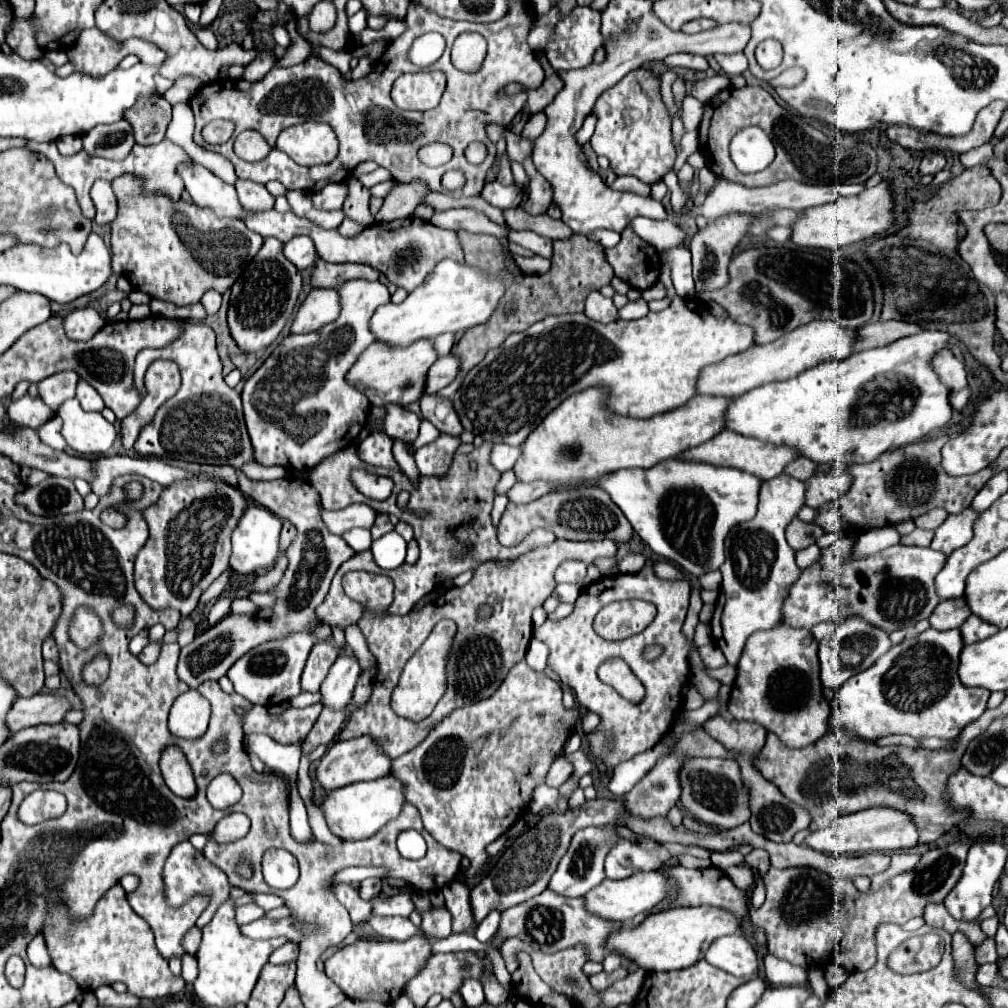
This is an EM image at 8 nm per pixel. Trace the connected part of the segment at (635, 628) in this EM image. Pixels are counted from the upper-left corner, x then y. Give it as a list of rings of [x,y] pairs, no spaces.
[[[619,600],[607,604],[597,616],[597,634],[605,640],[629,638],[649,626],[655,606],[645,600]]]

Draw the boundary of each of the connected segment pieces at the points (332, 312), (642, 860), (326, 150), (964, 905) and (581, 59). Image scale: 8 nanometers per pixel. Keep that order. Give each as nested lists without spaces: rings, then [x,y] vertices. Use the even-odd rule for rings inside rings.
[[[311,290],[295,314],[291,334],[307,334],[319,330],[337,318],[339,308],[341,304],[337,290]]]
[[[641,838],[639,844],[619,840],[605,860],[605,874],[611,880],[623,880],[641,870],[659,870],[671,864],[671,854],[651,838]]]
[[[319,122],[285,128],[277,138],[277,146],[301,166],[329,164],[339,152],[335,132],[327,124]]]
[[[995,842],[973,844],[969,848],[967,862],[965,862],[965,868],[963,868],[959,882],[953,886],[953,890],[943,900],[947,912],[957,920],[975,920],[977,914],[981,914],[981,910],[991,904],[993,886],[999,880],[999,872],[1003,872],[1005,860],[1007,860],[1007,850],[1001,848],[1001,844],[995,844]]]
[[[575,6],[567,18],[557,26],[555,34],[549,36],[547,46],[545,46],[545,56],[551,62],[555,70],[573,70],[573,68],[583,68],[593,62],[593,52],[603,46],[603,36],[599,32],[601,26],[601,16],[599,12],[591,10],[589,6]]]

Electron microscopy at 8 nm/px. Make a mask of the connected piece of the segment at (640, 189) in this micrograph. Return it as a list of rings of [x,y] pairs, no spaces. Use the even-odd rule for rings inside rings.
[[[633,176],[615,178],[613,190],[627,190],[627,192],[633,192],[633,194],[639,194],[639,196],[649,196],[649,192],[651,192],[651,188],[647,184],[643,184],[641,180],[637,180]]]

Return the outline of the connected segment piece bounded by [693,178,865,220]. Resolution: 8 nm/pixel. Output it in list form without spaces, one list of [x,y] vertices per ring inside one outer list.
[[[719,178],[717,188],[705,198],[703,206],[693,206],[693,214],[699,216],[703,214],[707,220],[719,218],[721,214],[729,214],[729,212],[747,212],[747,214],[755,214],[755,212],[763,212],[763,210],[771,210],[771,208],[789,208],[789,210],[803,210],[803,208],[811,208],[811,206],[823,206],[829,202],[835,202],[839,196],[855,196],[863,190],[863,184],[803,184],[797,180],[783,180],[771,186],[761,186],[761,188],[745,188],[741,184],[729,182],[725,178]]]

